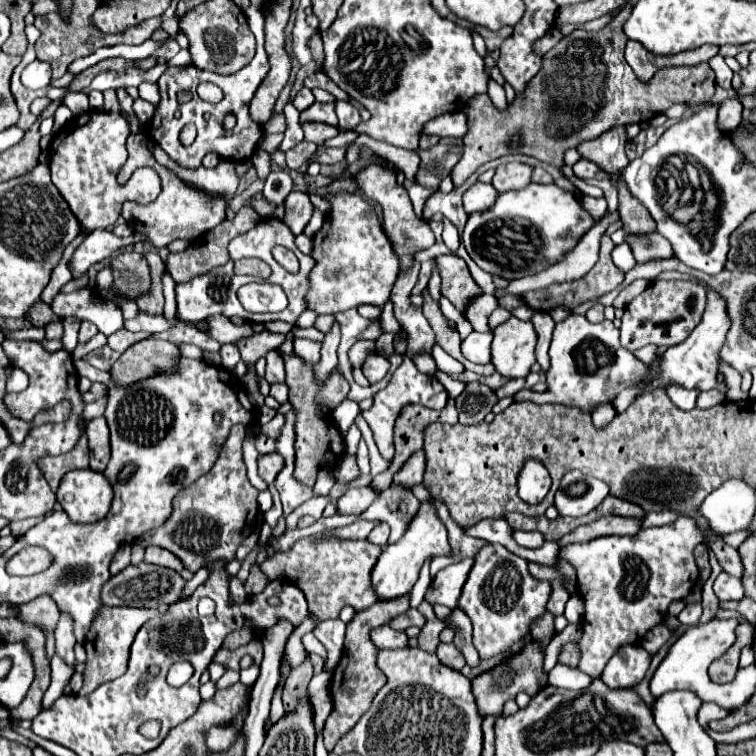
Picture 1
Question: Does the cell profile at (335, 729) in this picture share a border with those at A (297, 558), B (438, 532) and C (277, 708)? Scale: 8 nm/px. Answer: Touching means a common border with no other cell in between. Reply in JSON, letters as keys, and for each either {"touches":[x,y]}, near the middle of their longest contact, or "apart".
{"A":{"touches":[367,608]},"B":{"touches":[393,599]},"C":"apart"}

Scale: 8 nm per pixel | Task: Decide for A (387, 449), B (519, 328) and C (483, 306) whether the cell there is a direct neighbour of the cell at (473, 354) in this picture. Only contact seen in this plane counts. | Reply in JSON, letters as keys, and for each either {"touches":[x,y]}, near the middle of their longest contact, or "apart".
{"A":"apart","B":{"touches":[490,347]},"C":{"touches":[482,332]}}

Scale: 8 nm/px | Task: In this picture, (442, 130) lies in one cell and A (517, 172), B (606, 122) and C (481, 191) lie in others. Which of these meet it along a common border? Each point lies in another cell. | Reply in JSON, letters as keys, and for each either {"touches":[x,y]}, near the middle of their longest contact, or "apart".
{"A":"apart","B":{"touches":[466,123]},"C":"apart"}

